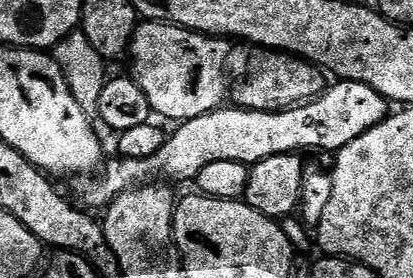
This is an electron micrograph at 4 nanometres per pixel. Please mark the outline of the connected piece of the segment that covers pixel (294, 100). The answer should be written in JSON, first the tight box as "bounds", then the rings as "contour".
{"bounds":[232,53,328,111],"contour":[[[266,53],[262,60],[247,73],[246,79],[242,79],[238,84],[233,84],[232,99],[237,106],[247,111],[285,111],[288,107],[296,107],[303,103],[317,99],[328,86],[327,76],[323,68],[301,58],[285,53]]]}

